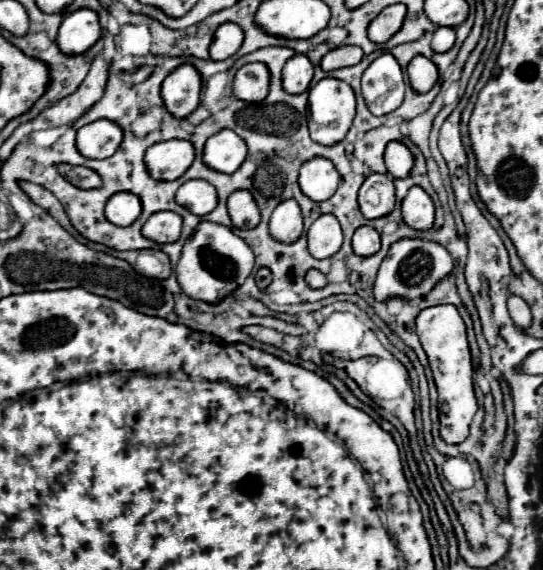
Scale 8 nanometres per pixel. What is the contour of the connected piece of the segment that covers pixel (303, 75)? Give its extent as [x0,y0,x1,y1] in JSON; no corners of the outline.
[281,54,313,94]

